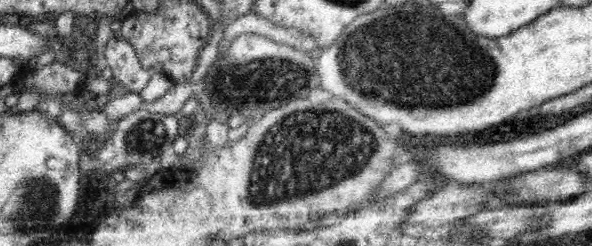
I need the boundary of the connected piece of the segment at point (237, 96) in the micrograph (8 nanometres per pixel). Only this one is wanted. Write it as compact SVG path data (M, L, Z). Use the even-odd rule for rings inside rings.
M239 35L229 43L227 50L218 56L221 58L216 58L215 62L210 64L201 83L205 95L210 97L210 103L218 111L224 111L228 117L234 111L240 111L248 119L260 119L266 111L279 109L296 99L304 99L310 91L321 88L315 60L306 54L306 51L263 35Z

